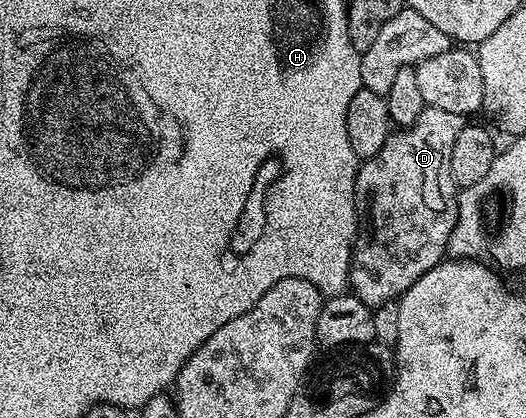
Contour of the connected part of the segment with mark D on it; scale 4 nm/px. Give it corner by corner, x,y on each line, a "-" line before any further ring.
426,106
423,112
415,118
415,122
410,128
398,127
396,130
390,131
387,142
383,142
383,150
379,150
379,154
375,154
370,160
360,161
357,177
355,178
355,198
357,199
359,231
353,245
353,259
349,266
349,288
352,295
359,297
369,308
377,310
380,309
380,304
390,303
389,305
392,305
394,302
400,300
401,295
420,276
427,274
427,270
431,270
436,264
440,264
442,260
446,259
449,239
457,225
457,197
459,195
459,189
451,178
451,150
455,146
455,138
459,134
459,130
463,130
466,123
467,120
464,116
451,114
447,110
439,110
438,108

